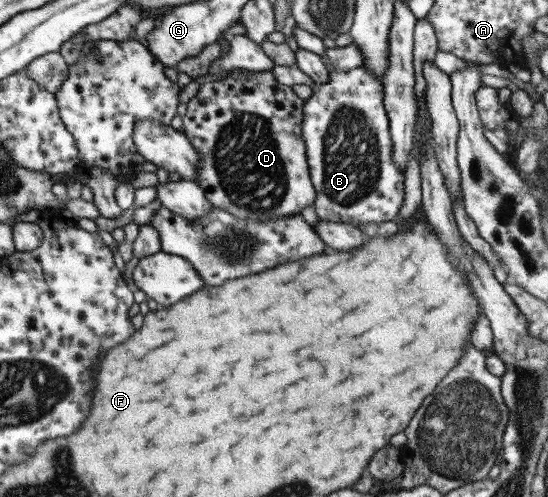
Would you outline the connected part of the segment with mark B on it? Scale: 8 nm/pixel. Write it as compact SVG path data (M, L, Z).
M365 66L329 73L329 81L314 83L312 94L303 104L301 131L306 145L309 175L317 193L314 207L320 220L345 223L359 228L368 222L392 221L405 199L405 174L393 160L393 140L384 108L382 80Z

